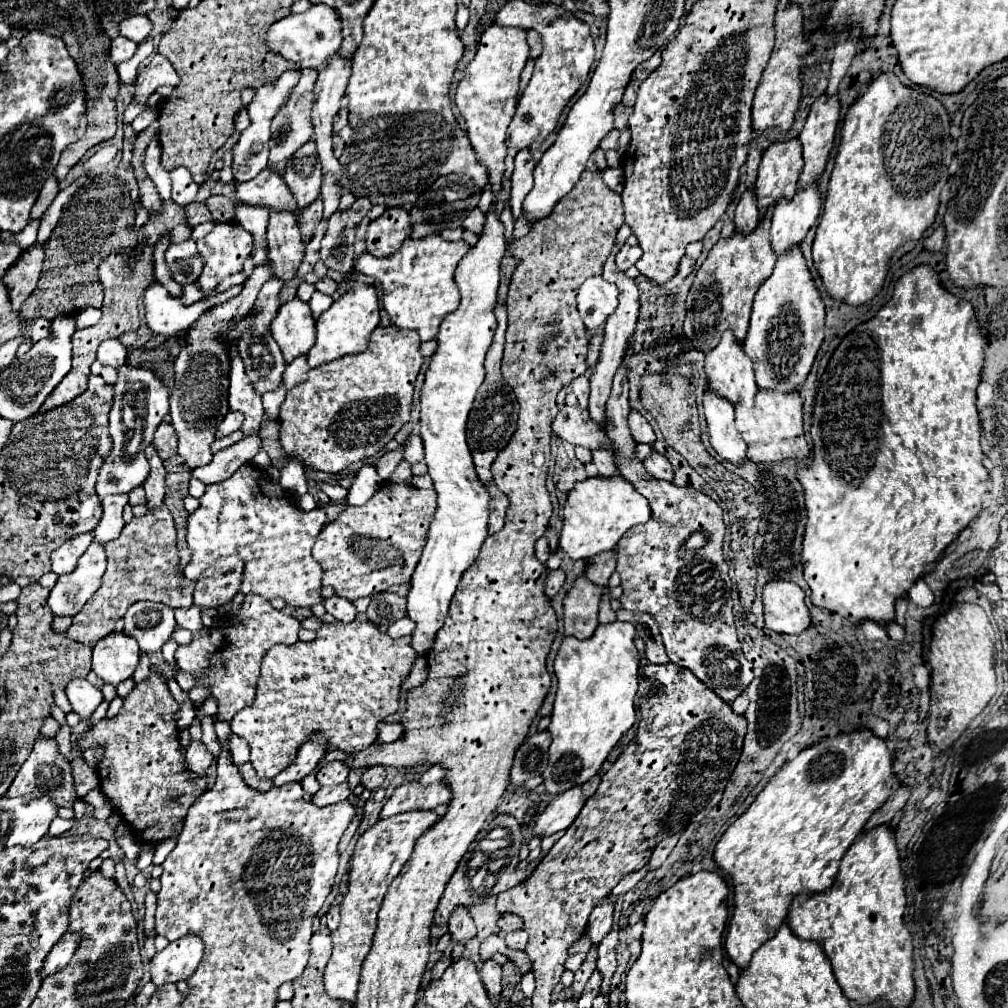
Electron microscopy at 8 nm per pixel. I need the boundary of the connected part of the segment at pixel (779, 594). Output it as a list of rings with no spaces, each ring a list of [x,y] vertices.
[[[768,581],[764,585],[766,627],[776,633],[800,635],[810,627],[810,613],[804,603],[804,591],[790,581]]]

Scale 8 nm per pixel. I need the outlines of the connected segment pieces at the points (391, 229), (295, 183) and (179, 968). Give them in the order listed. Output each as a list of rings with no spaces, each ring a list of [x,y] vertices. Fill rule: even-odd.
[[[400,207],[386,209],[386,213],[380,219],[368,225],[366,233],[368,253],[374,257],[394,255],[394,251],[398,251],[398,245],[402,245],[406,237],[410,237],[410,231],[412,221],[406,209]]]
[[[312,139],[290,157],[284,171],[284,183],[294,193],[300,207],[310,205],[320,195],[322,167],[318,167],[318,153]]]
[[[186,935],[178,941],[172,941],[164,951],[158,951],[150,961],[152,983],[156,987],[162,987],[166,983],[188,981],[188,977],[196,971],[202,955],[202,939],[194,935]]]

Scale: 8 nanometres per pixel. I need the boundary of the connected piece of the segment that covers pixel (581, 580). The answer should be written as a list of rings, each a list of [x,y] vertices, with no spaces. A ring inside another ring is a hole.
[[[582,573],[564,599],[564,627],[566,635],[574,635],[576,639],[592,637],[598,627],[598,605],[602,597],[602,587],[594,585]]]

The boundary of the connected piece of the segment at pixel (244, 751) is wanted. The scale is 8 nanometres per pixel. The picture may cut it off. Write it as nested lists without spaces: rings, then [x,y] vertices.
[[[230,733],[230,753],[232,753],[232,757],[234,757],[234,763],[236,765],[244,765],[244,763],[248,763],[248,757],[250,757],[250,749],[248,749],[248,743],[246,741],[242,741],[238,735],[234,735],[234,733]]]

